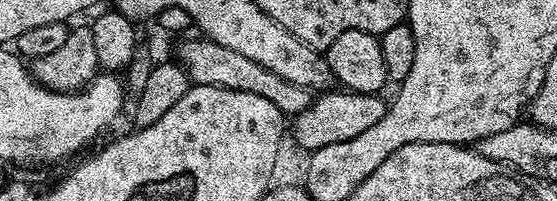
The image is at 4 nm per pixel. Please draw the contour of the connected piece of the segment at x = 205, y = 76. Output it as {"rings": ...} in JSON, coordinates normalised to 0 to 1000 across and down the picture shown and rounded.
{"rings":[[[390,194],[377,199],[334,199],[320,239],[318,313],[334,358],[334,383],[348,418],[386,418],[404,438],[431,438],[447,458],[467,468],[470,488],[481,488],[508,567],[533,567],[557,517],[560,458],[555,438],[539,438],[530,418],[490,378],[474,348],[449,289],[438,289],[434,269],[424,269],[420,249],[409,249],[391,219]]]}

